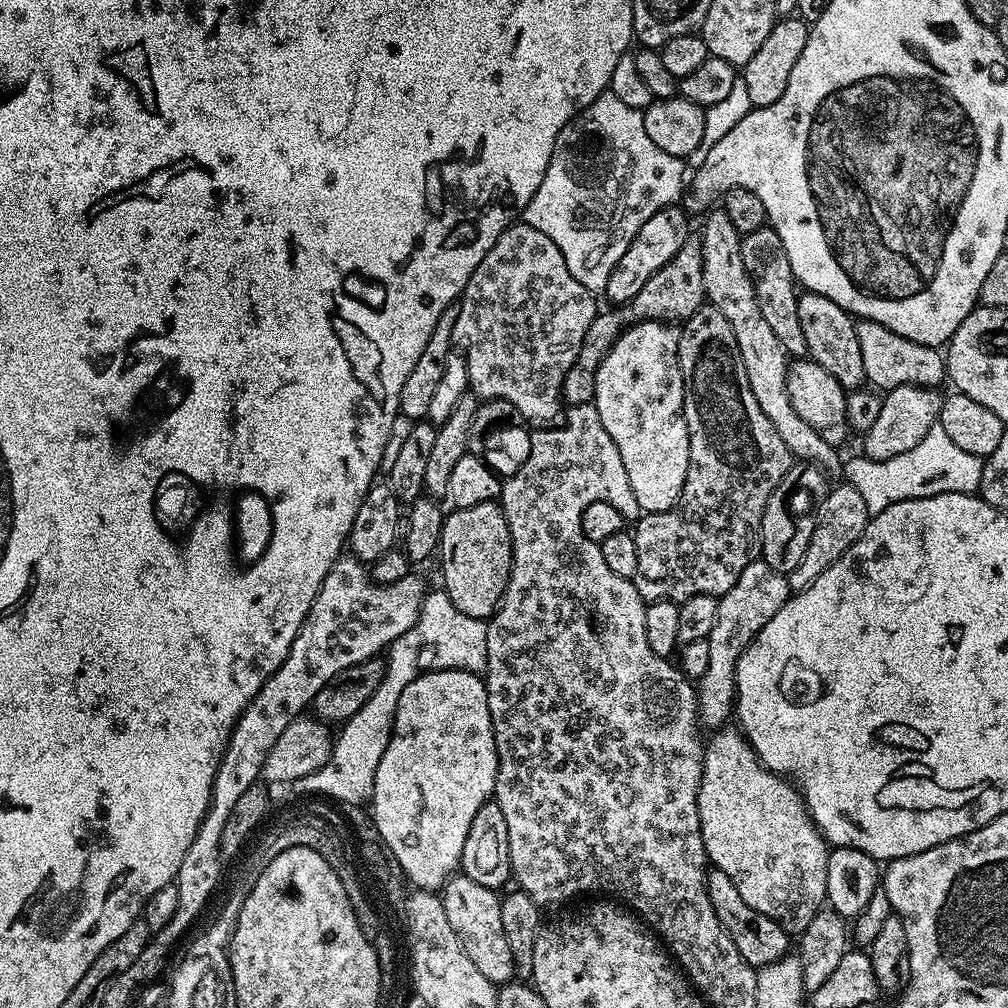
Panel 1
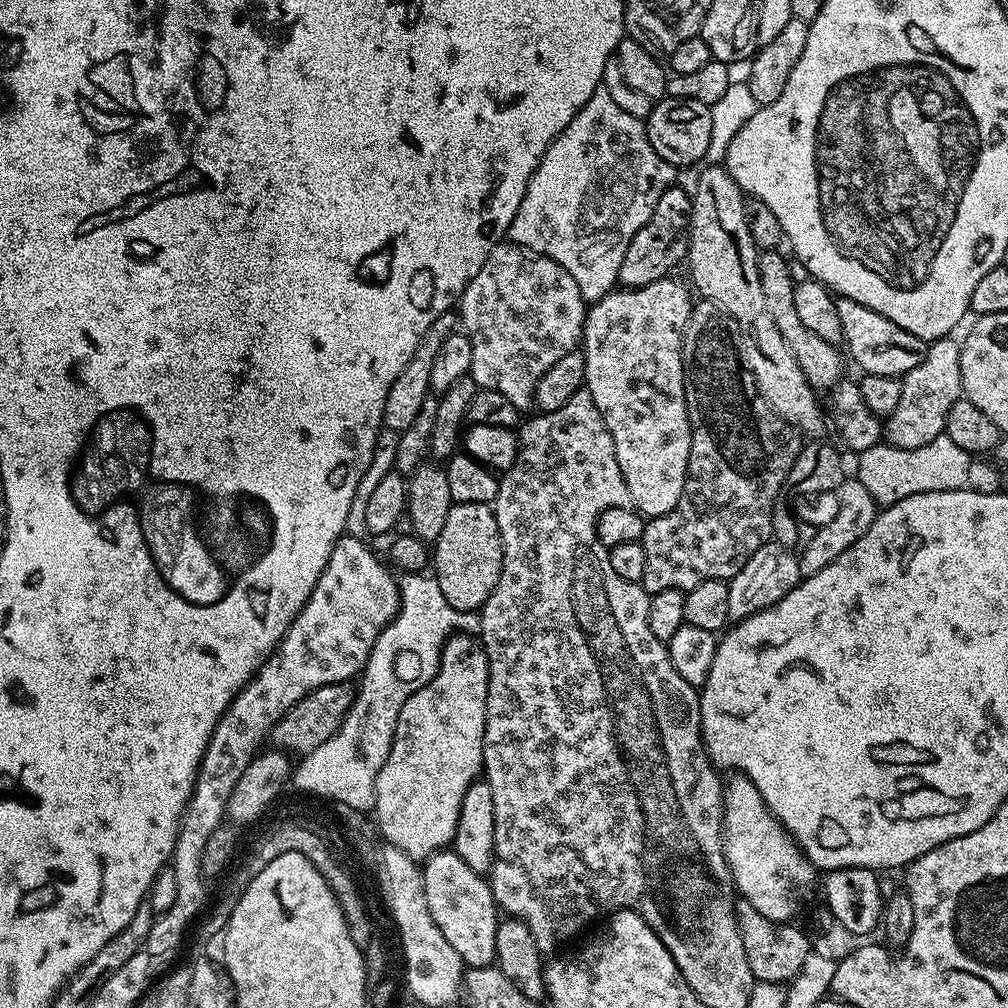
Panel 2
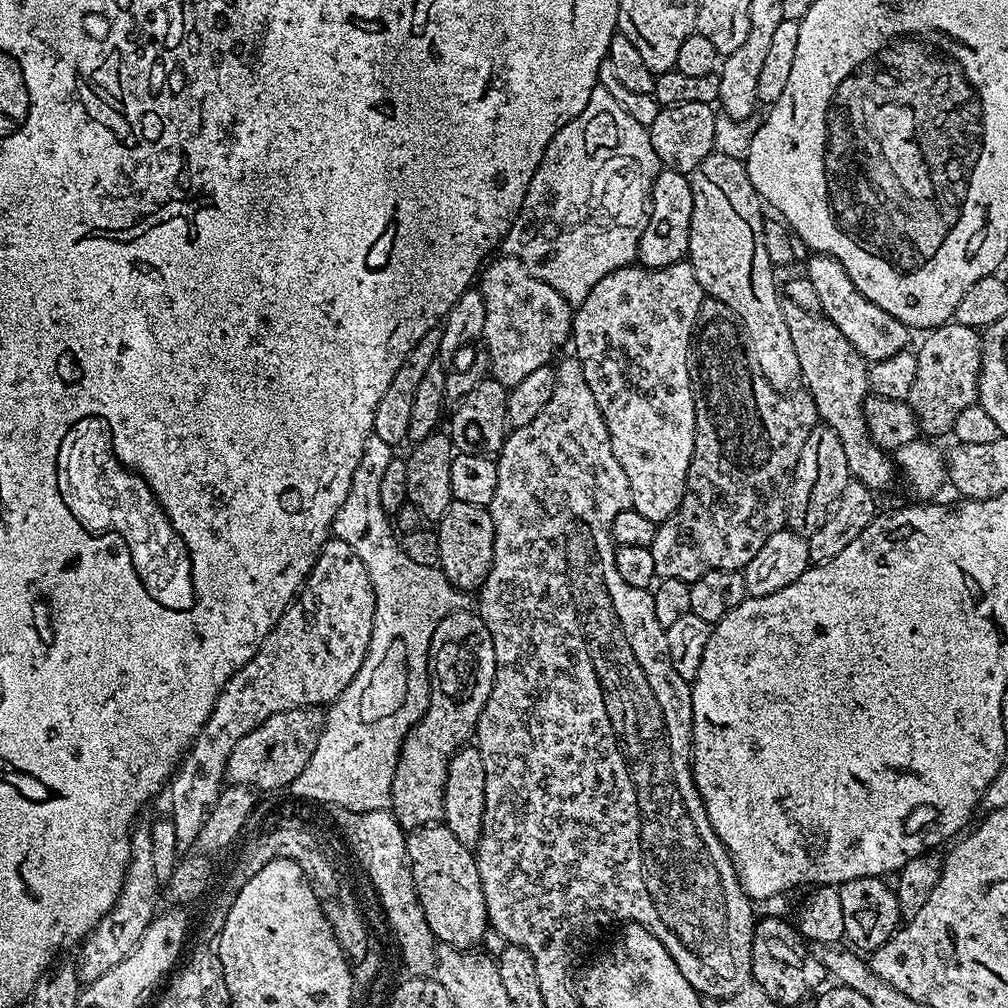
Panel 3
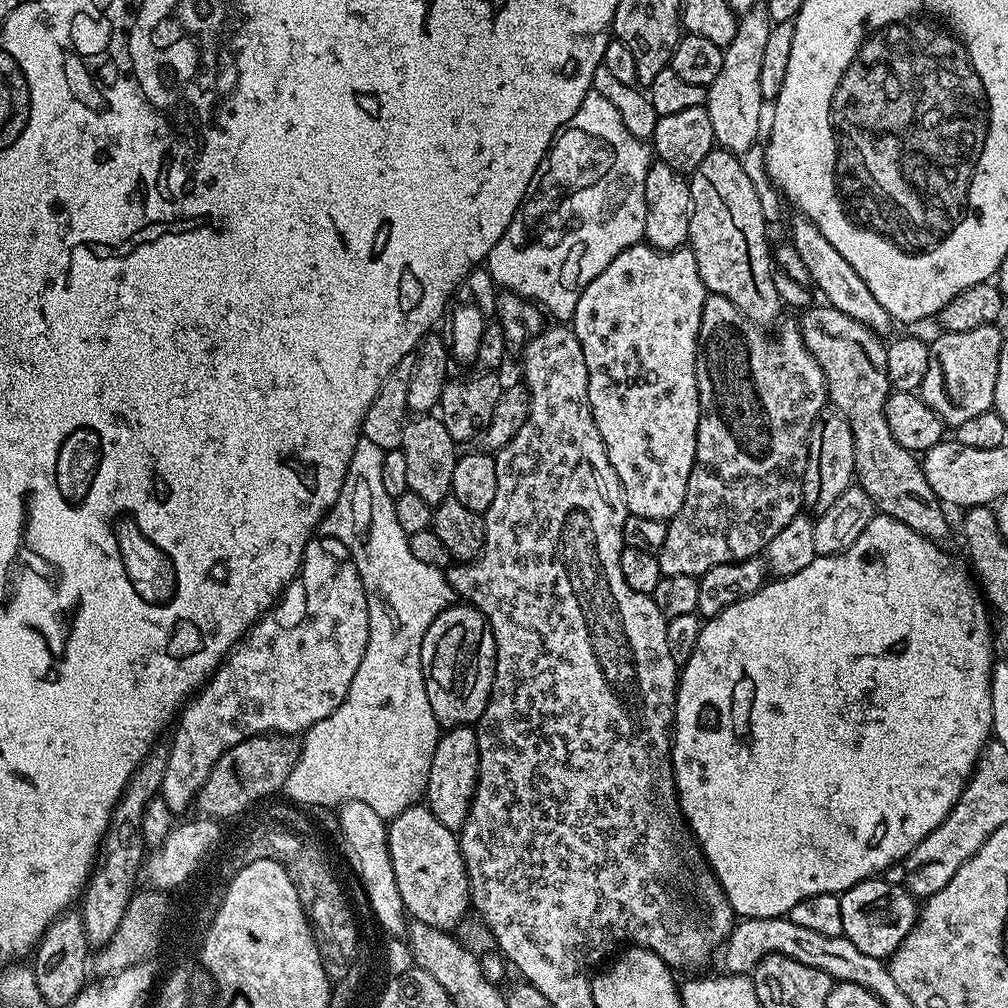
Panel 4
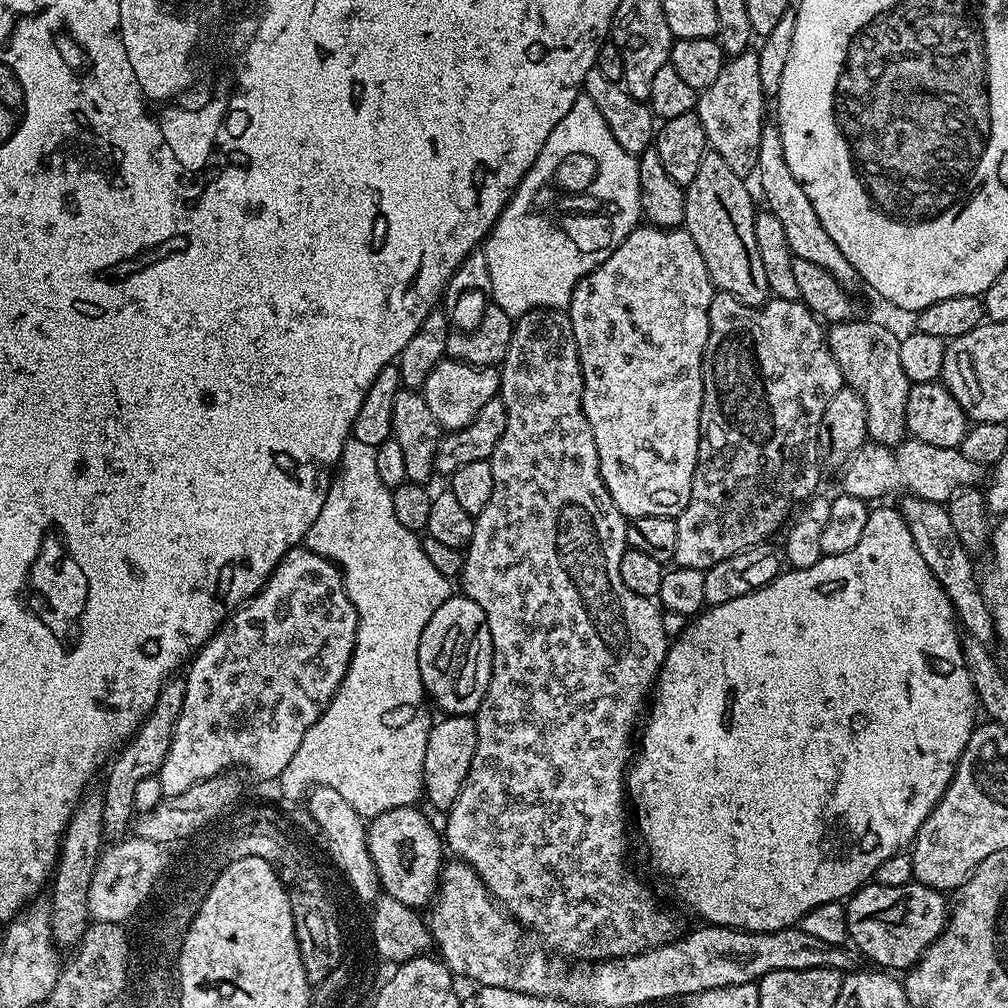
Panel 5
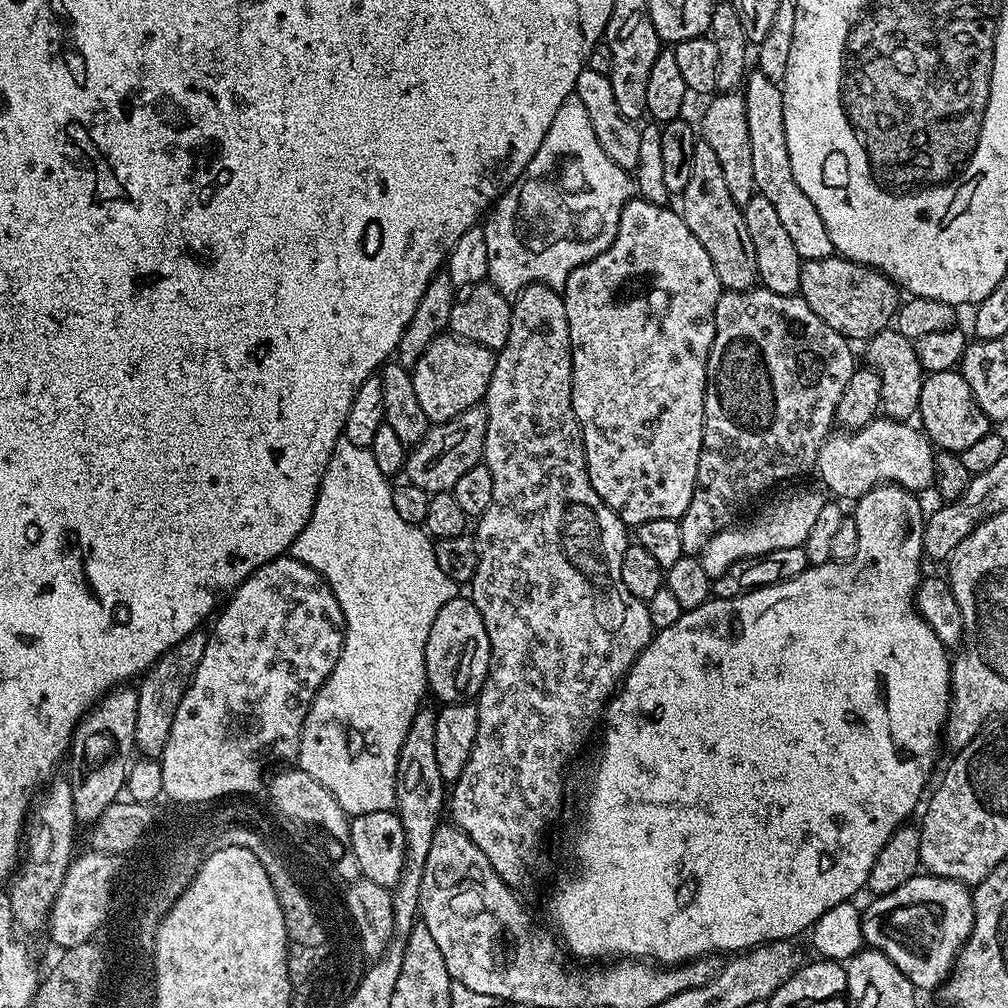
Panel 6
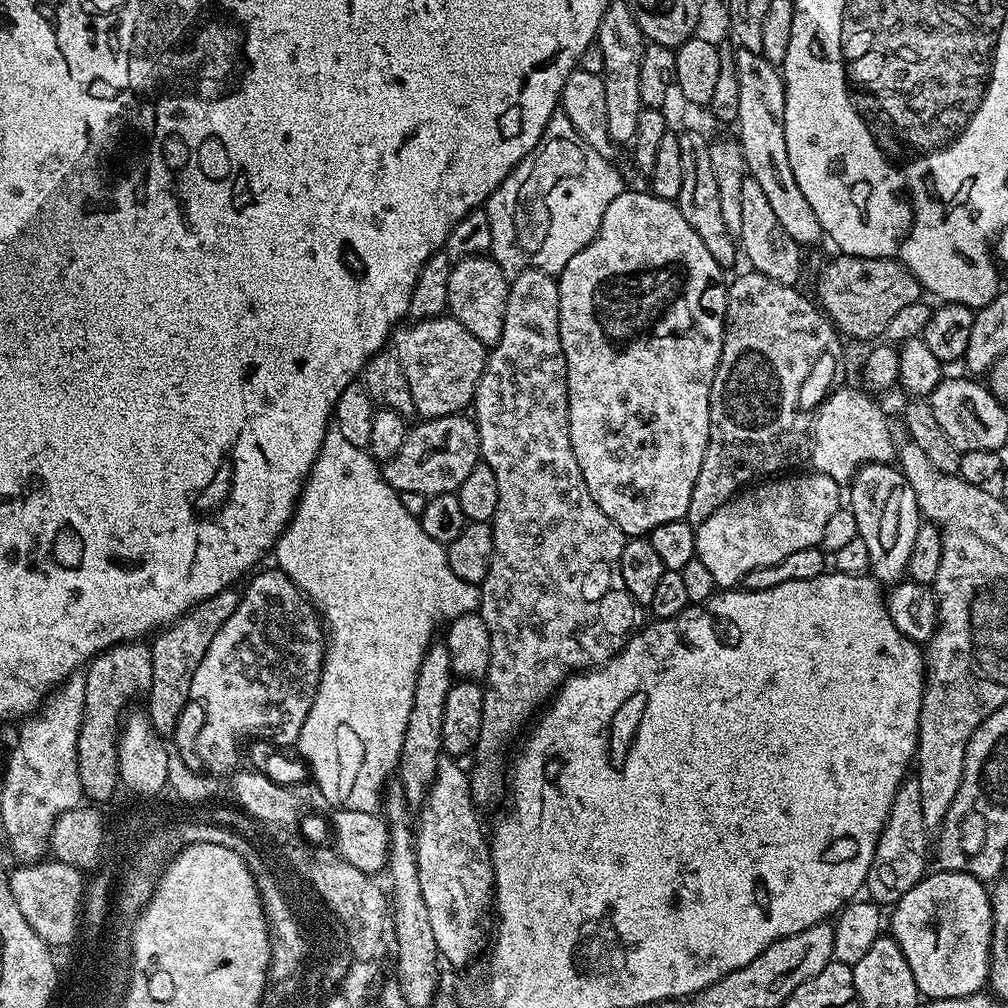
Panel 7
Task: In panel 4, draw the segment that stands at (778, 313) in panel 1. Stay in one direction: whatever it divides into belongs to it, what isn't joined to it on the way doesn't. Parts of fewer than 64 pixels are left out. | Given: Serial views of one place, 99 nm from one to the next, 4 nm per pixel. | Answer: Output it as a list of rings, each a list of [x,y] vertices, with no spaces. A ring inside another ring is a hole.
[[[808,306],[803,309],[804,317],[798,320],[798,327],[806,350],[822,366],[822,374],[826,378],[828,399],[831,407],[841,412],[850,422],[850,434],[854,434],[854,466],[856,474],[855,483],[866,494],[870,494],[872,507],[881,516],[889,516],[922,534],[927,540],[944,542],[948,536],[948,516],[945,505],[930,490],[930,482],[926,482],[921,461],[917,453],[898,446],[898,442],[890,434],[890,426],[886,423],[886,398],[889,394],[888,375],[886,374],[886,344],[877,333],[871,332],[862,322],[854,322],[850,314],[842,314],[842,310],[827,306]]]

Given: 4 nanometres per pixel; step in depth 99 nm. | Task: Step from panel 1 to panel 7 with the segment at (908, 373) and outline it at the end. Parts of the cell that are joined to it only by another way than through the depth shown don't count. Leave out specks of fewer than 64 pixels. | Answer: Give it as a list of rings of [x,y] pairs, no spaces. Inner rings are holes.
[[[737,47],[736,73],[738,74],[738,116],[734,128],[740,131],[738,143],[745,158],[747,175],[762,186],[766,199],[774,209],[778,223],[801,246],[816,244],[825,239],[822,226],[818,222],[818,214],[810,210],[810,202],[806,202],[806,194],[798,190],[798,182],[794,182],[794,170],[790,170],[790,154],[786,154],[786,130],[784,115],[786,114],[786,94],[781,69],[771,64],[758,52],[751,52]]]

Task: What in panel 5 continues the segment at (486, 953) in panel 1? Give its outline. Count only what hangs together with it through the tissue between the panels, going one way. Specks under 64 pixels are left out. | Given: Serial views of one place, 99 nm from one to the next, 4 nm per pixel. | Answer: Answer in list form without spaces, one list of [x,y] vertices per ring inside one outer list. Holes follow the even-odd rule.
[[[399,807],[373,817],[367,823],[367,848],[379,876],[385,895],[417,910],[427,907],[439,889],[444,864],[444,843],[441,833],[418,810],[419,807]]]

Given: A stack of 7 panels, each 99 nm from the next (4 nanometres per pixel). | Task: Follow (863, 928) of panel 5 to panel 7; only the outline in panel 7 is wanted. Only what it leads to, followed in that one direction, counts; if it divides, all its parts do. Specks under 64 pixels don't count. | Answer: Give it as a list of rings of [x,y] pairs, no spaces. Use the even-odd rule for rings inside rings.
[[[936,870],[933,876],[932,873],[925,875],[902,894],[891,912],[890,935],[898,942],[910,966],[921,997],[932,1000],[966,997],[985,989],[992,970],[992,898],[985,881],[965,872]]]

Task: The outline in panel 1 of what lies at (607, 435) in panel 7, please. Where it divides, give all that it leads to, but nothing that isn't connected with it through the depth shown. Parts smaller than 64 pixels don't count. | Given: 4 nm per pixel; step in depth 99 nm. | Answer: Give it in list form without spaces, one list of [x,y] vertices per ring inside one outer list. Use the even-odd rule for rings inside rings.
[[[641,320],[625,328],[614,342],[614,346],[610,346],[606,358],[602,358],[602,362],[598,366],[598,374],[594,378],[594,403],[598,410],[598,418],[602,422],[602,426],[606,426],[606,434],[610,434],[610,438],[614,438],[614,446],[618,446],[618,454],[622,454],[622,466],[626,466],[626,478],[630,478],[630,490],[634,490],[634,498],[638,498],[638,506],[641,513],[644,514],[665,512],[676,505],[682,494],[682,486],[686,482],[686,470],[690,458],[690,438],[684,417],[684,379],[678,358],[680,332],[672,328],[675,327],[671,323],[658,320]]]

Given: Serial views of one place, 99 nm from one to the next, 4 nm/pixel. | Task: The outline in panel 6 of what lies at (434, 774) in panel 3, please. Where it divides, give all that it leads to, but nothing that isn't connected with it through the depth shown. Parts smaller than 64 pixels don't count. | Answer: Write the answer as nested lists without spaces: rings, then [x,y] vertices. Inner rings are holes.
[[[458,594],[438,610],[438,618],[434,618],[434,626],[430,626],[430,638],[426,638],[424,661],[428,688],[436,691],[441,705],[467,704],[479,697],[488,673],[490,638],[482,614],[478,614],[478,606],[474,606],[467,595]]]

